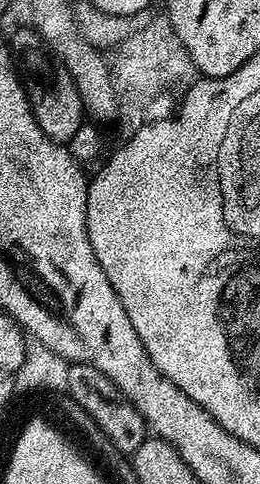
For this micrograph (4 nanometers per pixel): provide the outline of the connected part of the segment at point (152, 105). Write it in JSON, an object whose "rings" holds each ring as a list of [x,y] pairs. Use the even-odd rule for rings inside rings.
{"rings":[[[155,19],[149,27],[118,45],[113,55],[111,72],[117,92],[119,121],[129,131],[174,116],[179,90],[192,85],[198,76],[191,55],[187,55],[179,35],[175,35],[173,24],[167,19]]]}

